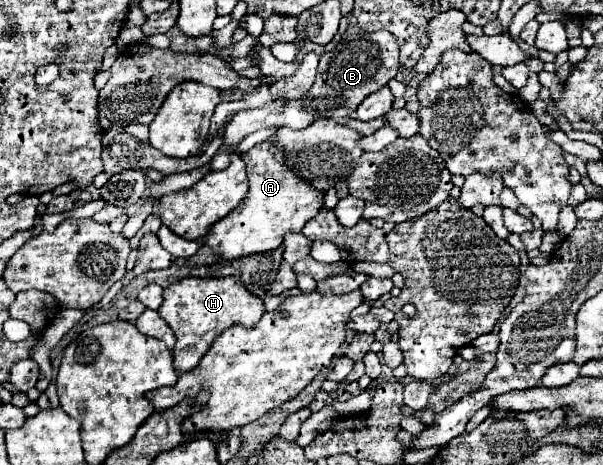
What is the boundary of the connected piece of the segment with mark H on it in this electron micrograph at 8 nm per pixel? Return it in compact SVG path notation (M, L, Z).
M185 277L163 291L163 303L159 307L159 315L173 329L177 343L171 351L173 367L181 373L187 373L197 367L199 359L207 353L215 337L219 337L231 325L255 325L265 313L263 301L243 289L239 279L221 277L221 279L199 279Z

